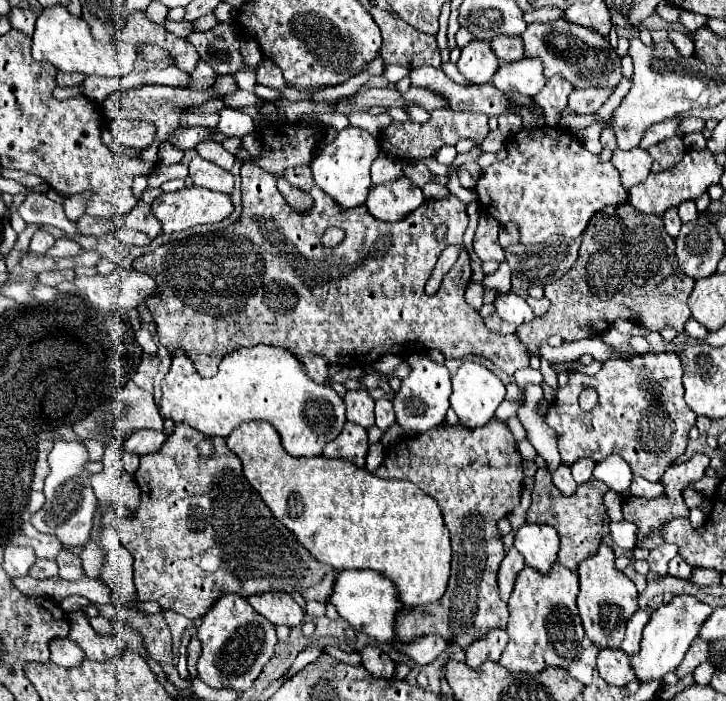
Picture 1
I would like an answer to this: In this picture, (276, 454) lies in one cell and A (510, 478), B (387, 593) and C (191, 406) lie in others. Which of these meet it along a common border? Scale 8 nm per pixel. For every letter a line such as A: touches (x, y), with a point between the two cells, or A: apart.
A: touches (443, 522)
B: touches (383, 574)
C: touches (279, 436)

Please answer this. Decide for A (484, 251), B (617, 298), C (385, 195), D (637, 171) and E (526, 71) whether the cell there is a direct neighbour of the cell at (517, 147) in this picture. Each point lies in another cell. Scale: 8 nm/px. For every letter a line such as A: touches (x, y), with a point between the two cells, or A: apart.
A: touches (493, 218)
B: touches (599, 210)
C: apart
D: touches (619, 175)
E: apart

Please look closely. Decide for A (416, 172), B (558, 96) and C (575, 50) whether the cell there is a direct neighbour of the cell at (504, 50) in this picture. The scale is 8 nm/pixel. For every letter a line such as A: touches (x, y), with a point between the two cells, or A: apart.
A: apart
B: apart
C: touches (523, 45)

